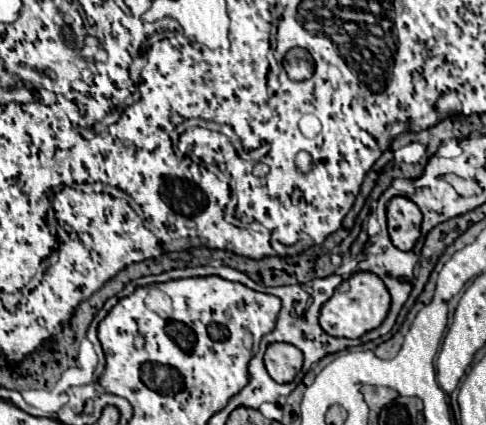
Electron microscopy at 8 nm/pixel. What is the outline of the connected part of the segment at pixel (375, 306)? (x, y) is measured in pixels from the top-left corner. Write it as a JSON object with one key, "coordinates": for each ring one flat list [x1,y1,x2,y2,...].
{"coordinates":[[359,271,359,273,353,273,349,279,345,279,333,291,331,299,323,303,319,323,321,323,323,331,333,337,359,339,361,335,365,335,367,331,371,331,383,323,383,319,387,317,389,305,391,305,391,297,389,297,385,283,375,273]]}

